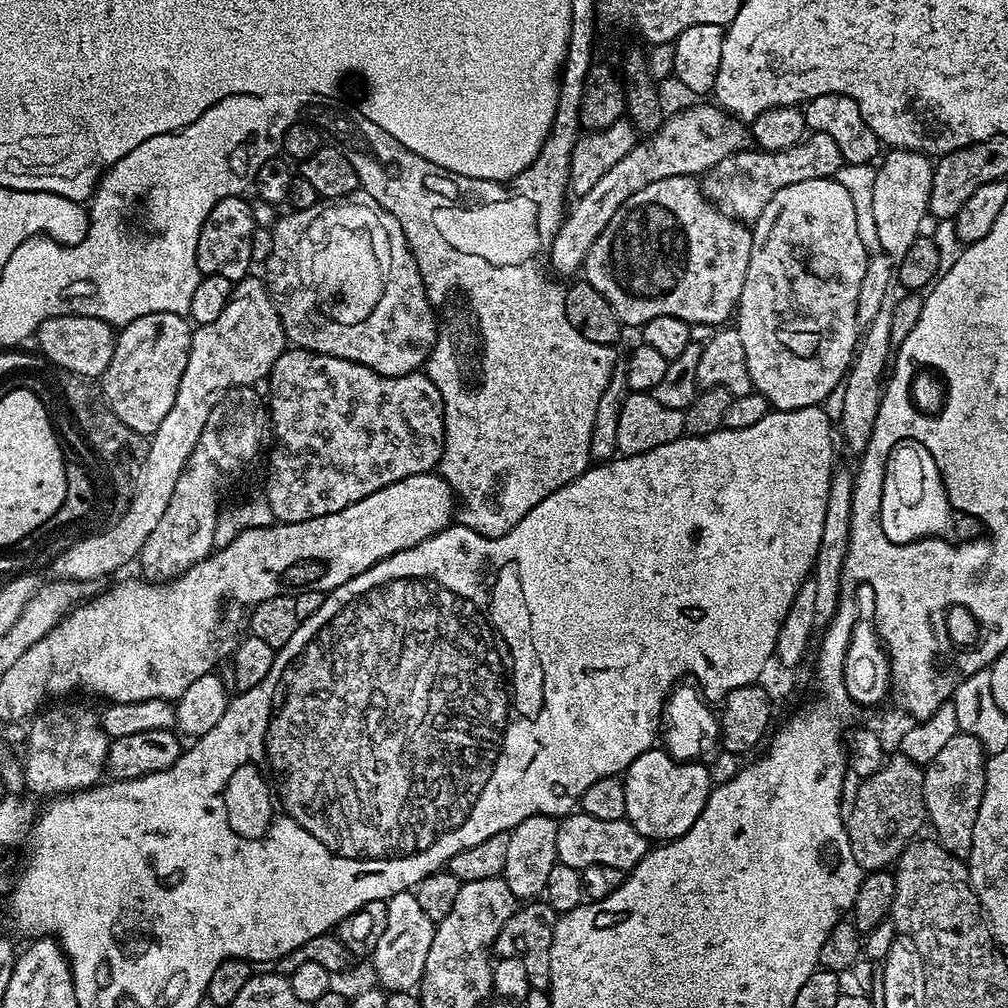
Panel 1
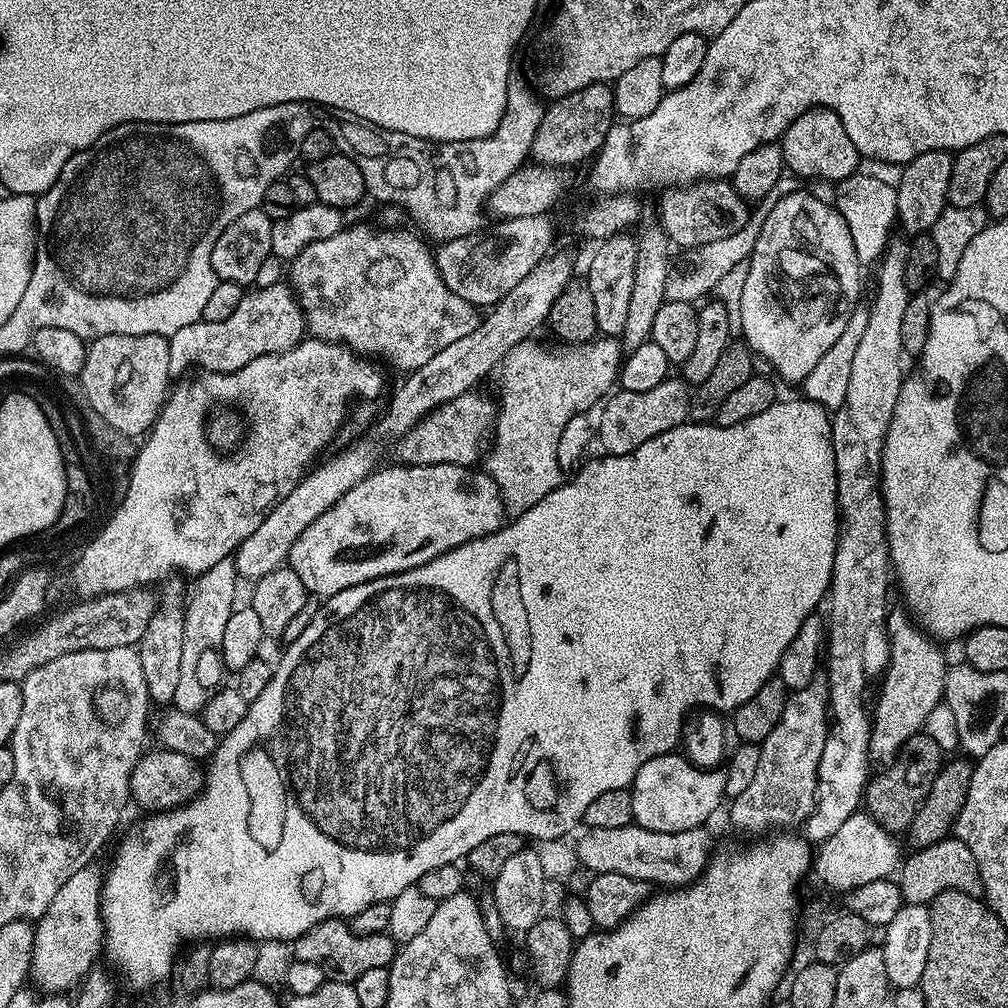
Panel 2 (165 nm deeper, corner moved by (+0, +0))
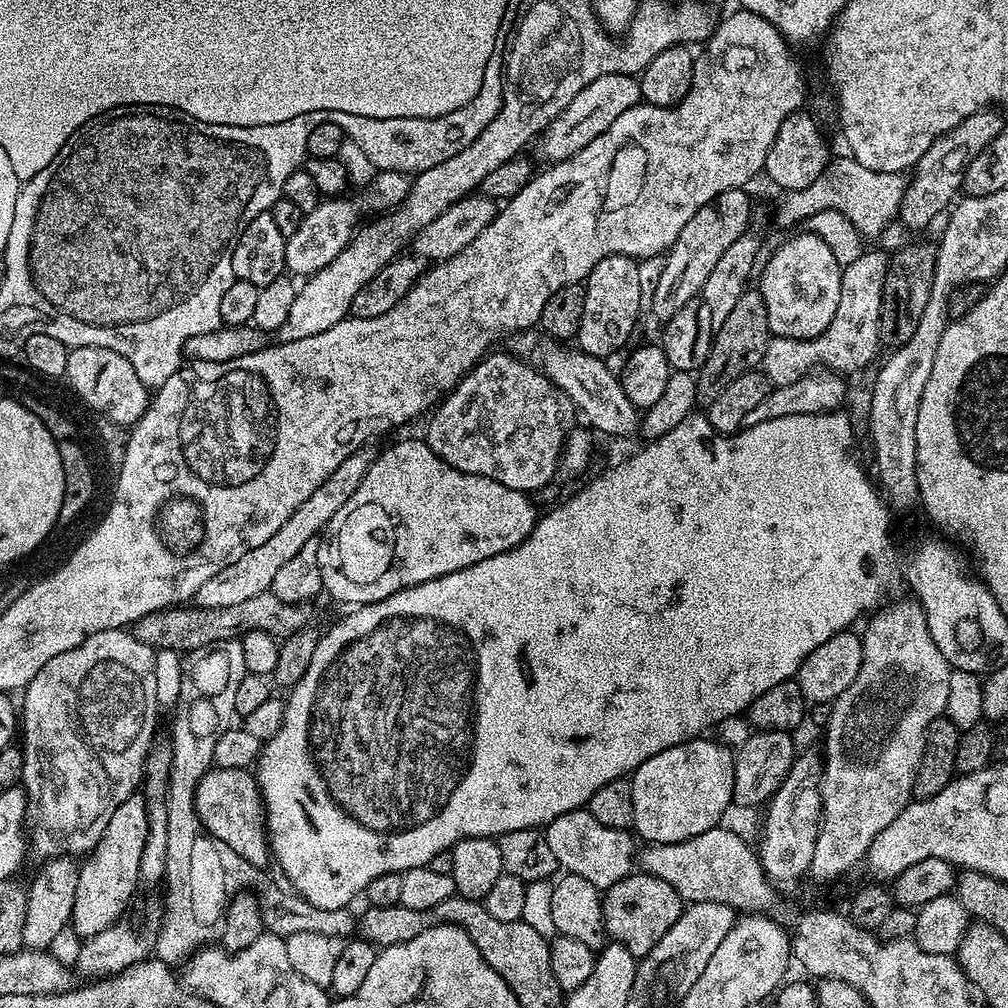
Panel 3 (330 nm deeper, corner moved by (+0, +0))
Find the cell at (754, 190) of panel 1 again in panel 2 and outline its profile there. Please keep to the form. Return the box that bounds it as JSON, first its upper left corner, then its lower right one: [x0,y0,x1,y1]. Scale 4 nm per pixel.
[658,178,750,250]

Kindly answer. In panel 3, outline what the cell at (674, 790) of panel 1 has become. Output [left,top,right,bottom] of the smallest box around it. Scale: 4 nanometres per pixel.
[630,738,735,844]

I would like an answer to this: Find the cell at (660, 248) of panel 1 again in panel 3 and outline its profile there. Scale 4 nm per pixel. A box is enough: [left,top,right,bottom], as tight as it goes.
[575,256,642,358]

